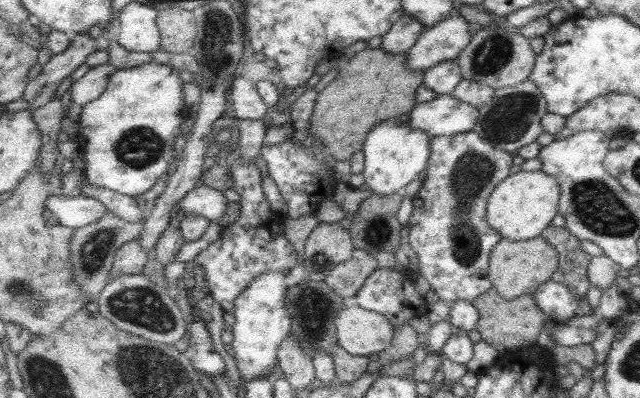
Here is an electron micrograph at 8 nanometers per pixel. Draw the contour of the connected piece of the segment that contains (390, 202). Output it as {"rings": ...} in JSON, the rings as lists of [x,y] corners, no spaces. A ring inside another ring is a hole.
{"rings":[[[403,192],[387,196],[374,193],[361,203],[359,211],[351,215],[353,225],[349,229],[357,249],[363,249],[374,256],[379,251],[391,251],[392,253],[399,251],[399,247],[401,247],[401,227],[403,225],[399,223],[397,213],[399,213],[403,196]]]}

